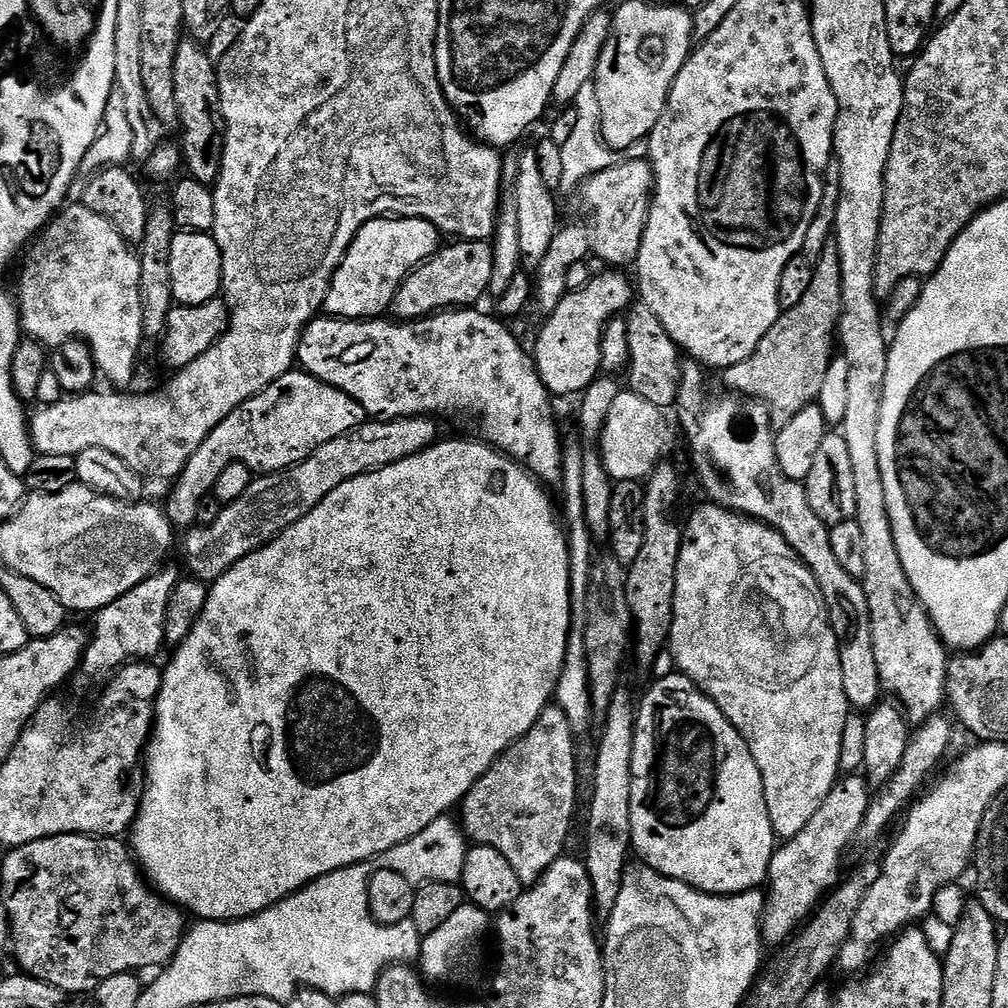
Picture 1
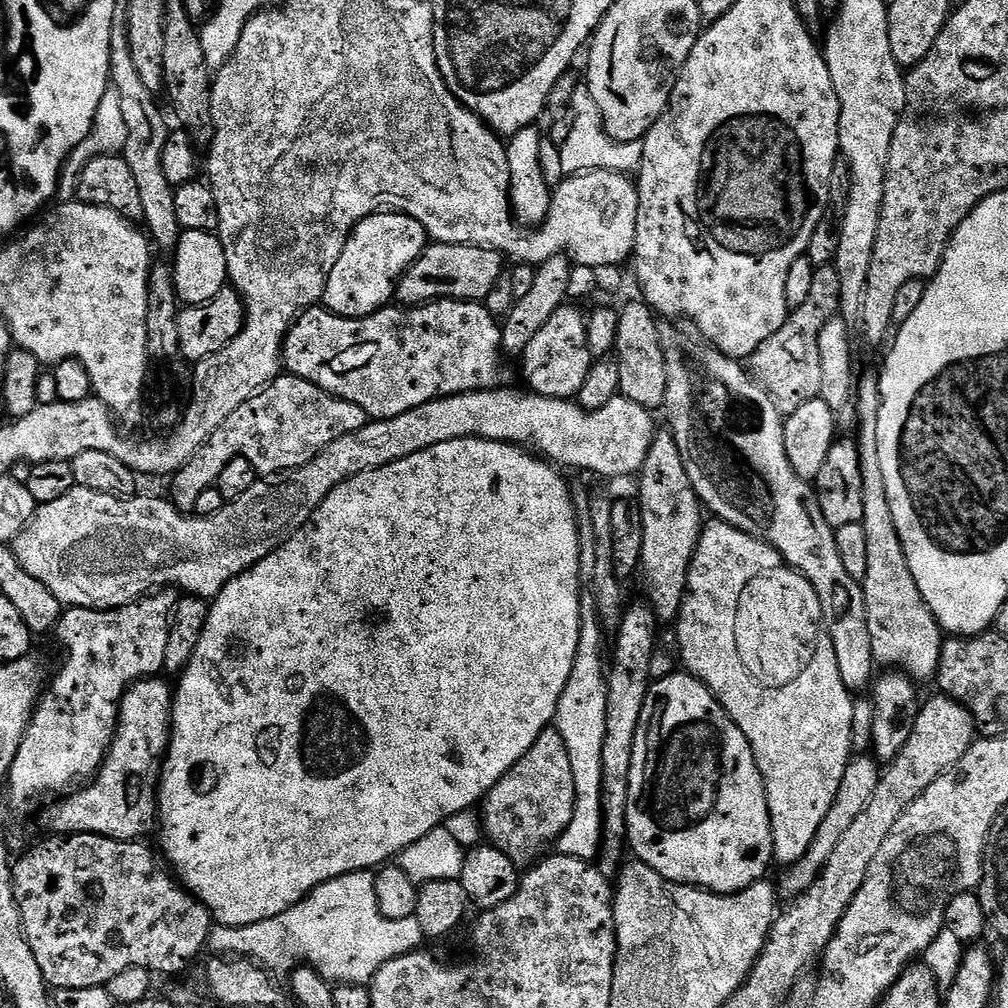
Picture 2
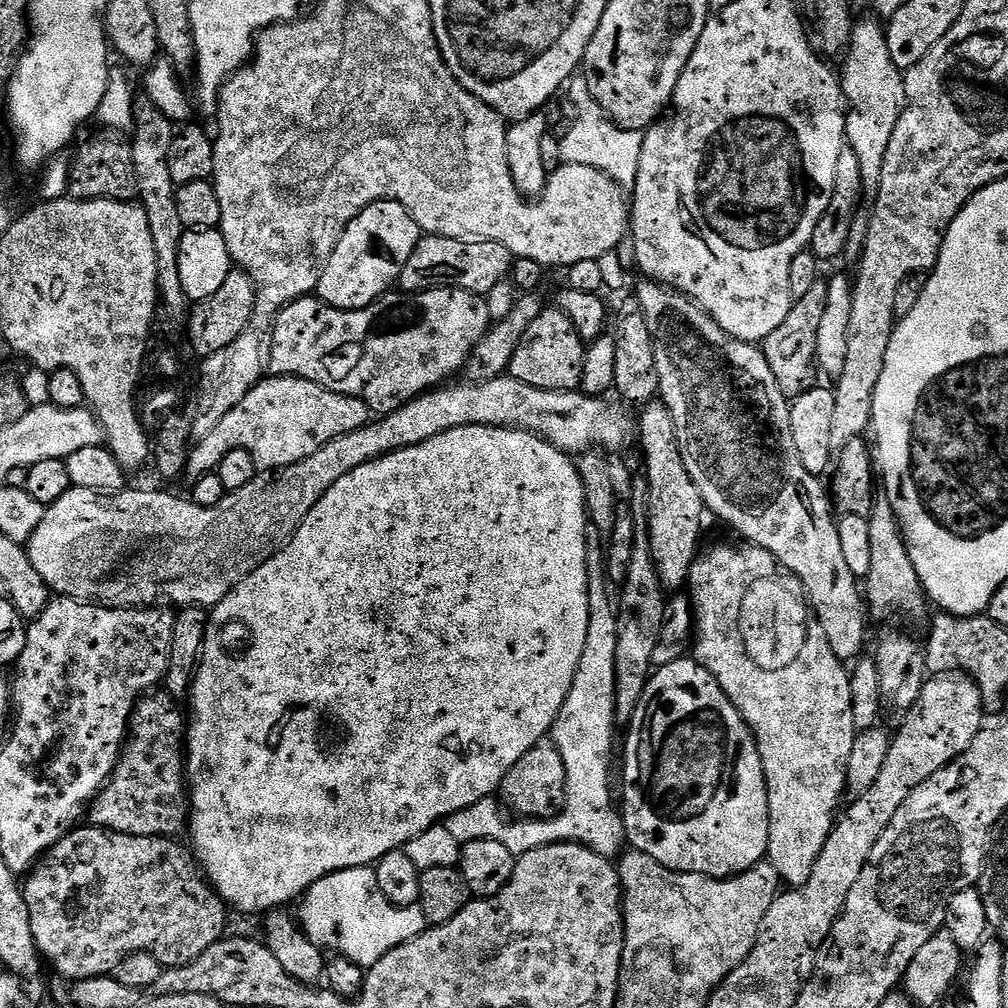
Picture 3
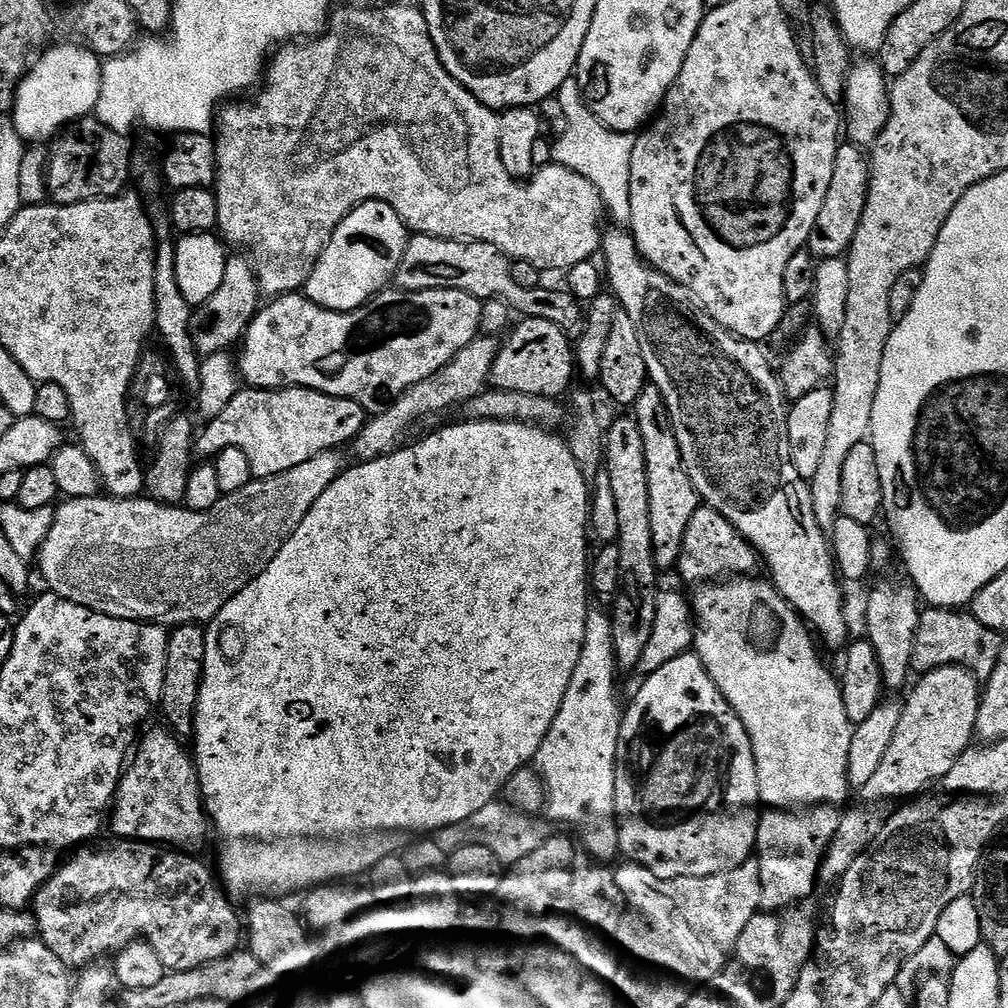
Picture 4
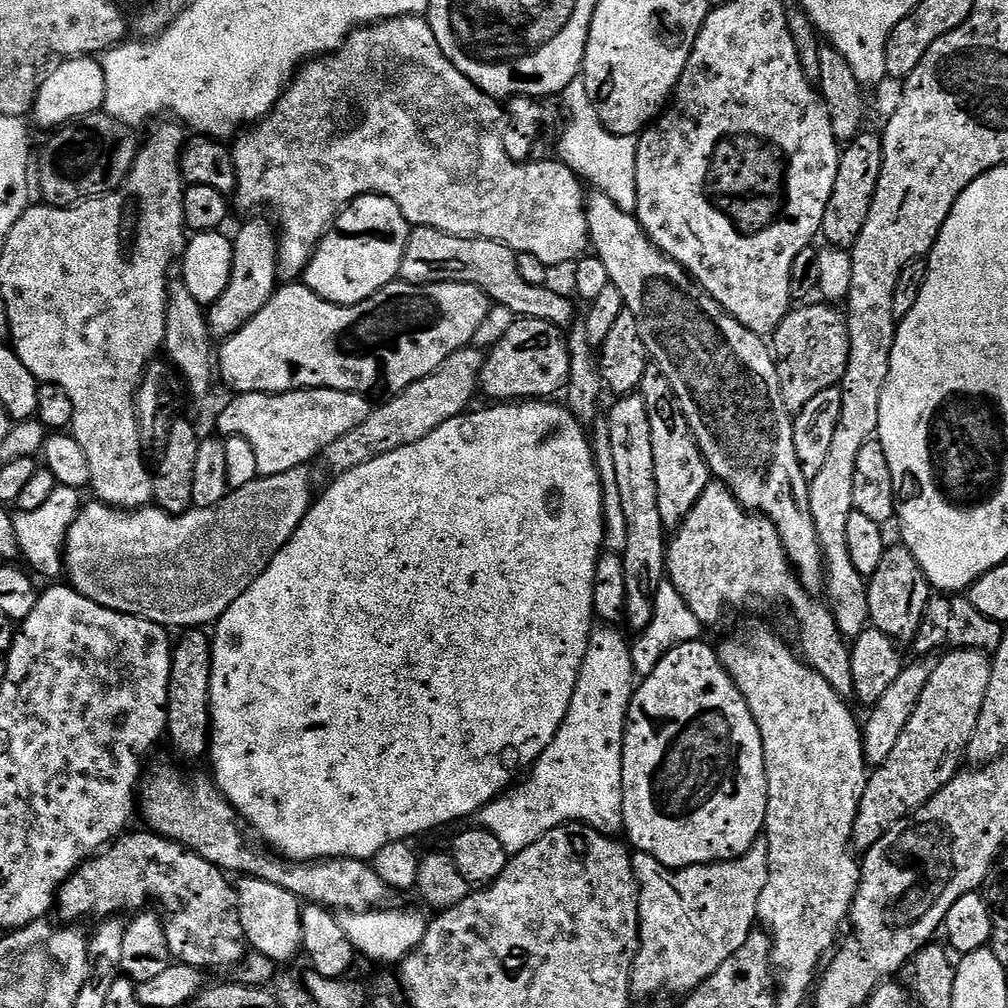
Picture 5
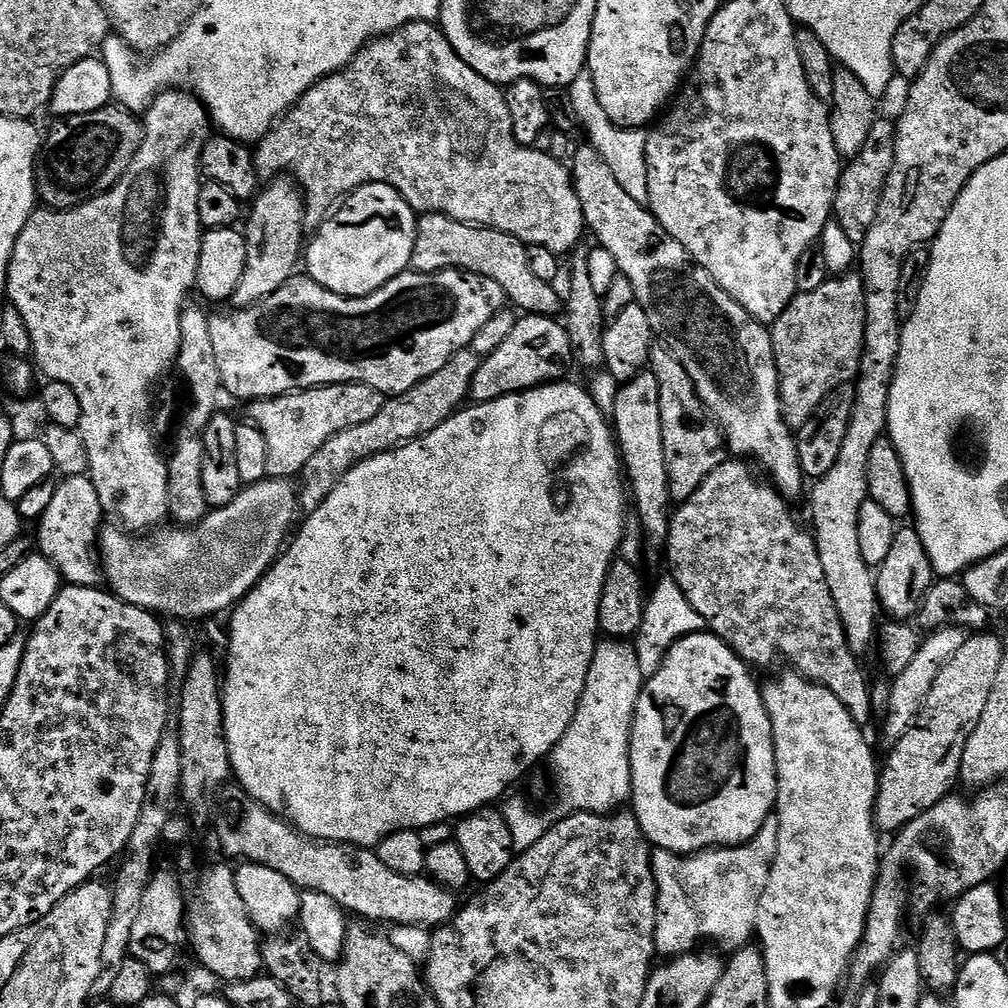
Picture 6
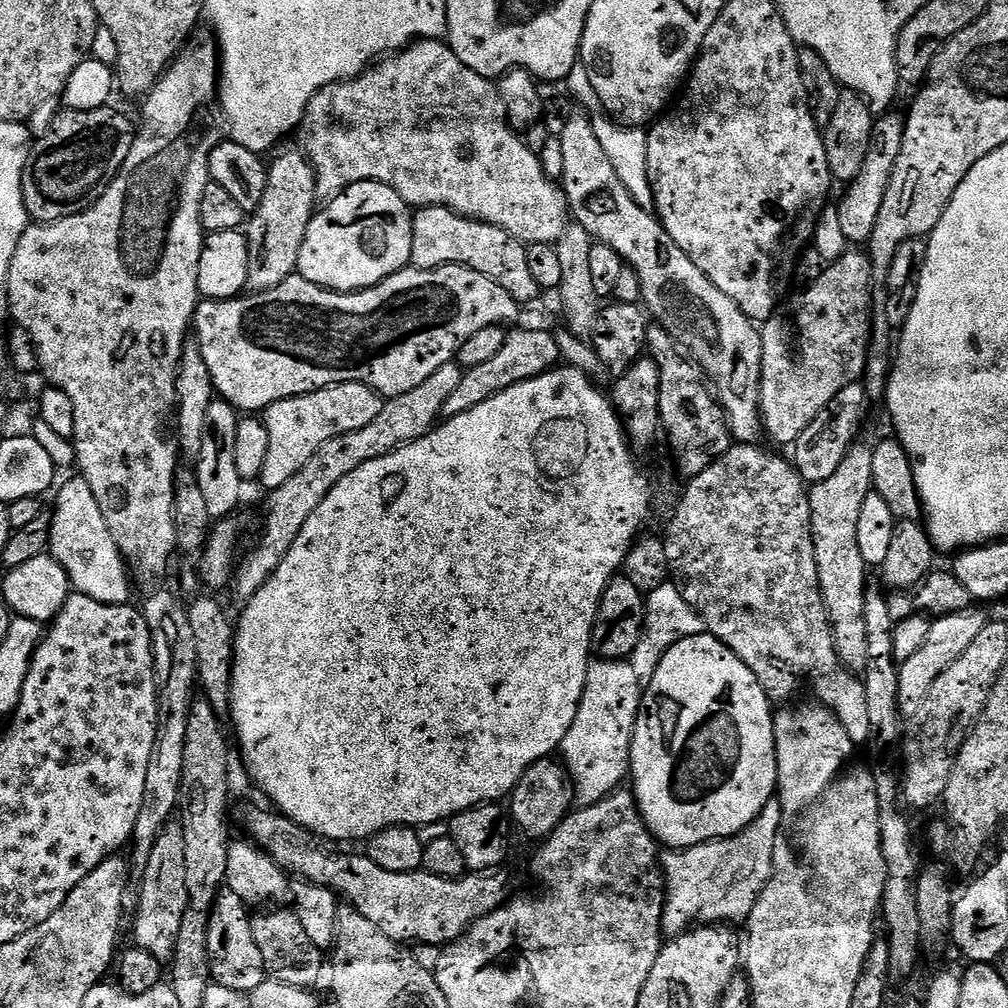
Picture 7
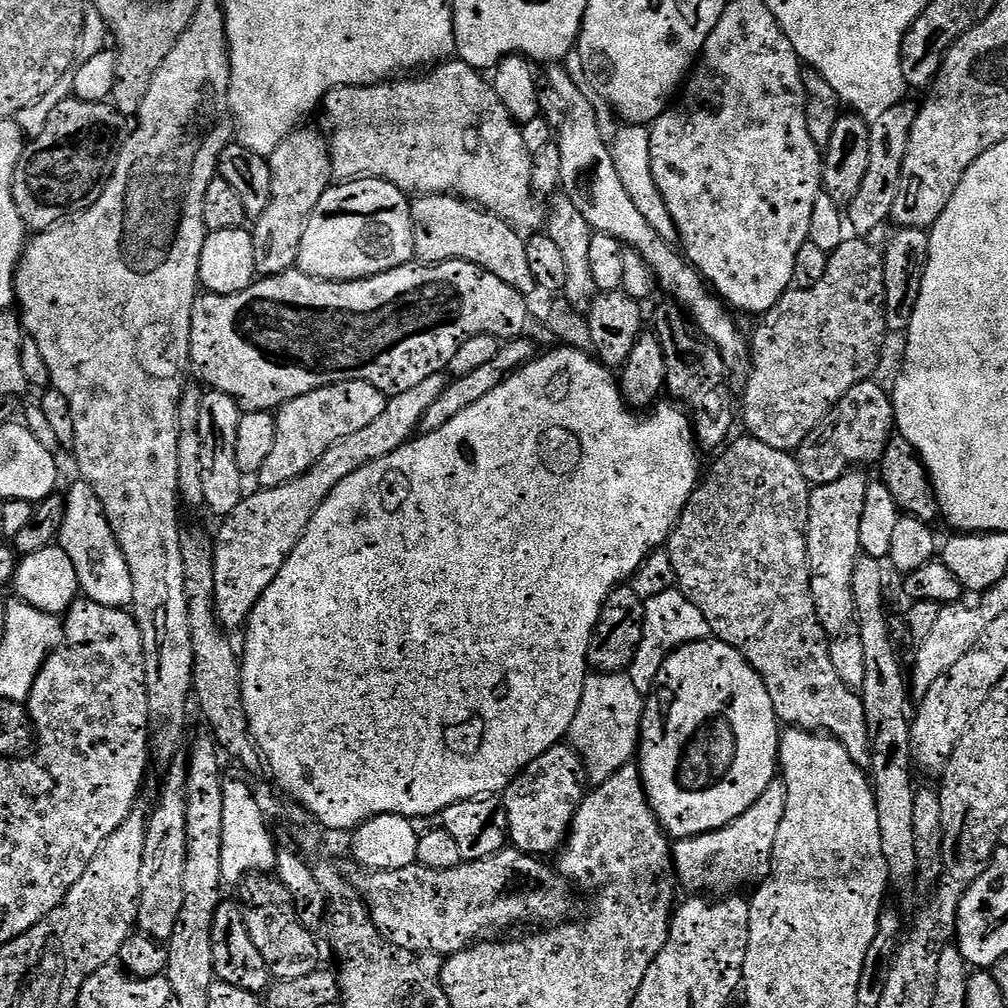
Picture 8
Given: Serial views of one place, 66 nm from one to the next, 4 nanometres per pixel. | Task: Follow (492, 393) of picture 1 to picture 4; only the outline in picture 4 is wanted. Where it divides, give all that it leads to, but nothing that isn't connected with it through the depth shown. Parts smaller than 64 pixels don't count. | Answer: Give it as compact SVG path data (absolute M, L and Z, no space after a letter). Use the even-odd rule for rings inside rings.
M399 286L380 292L377 296L372 297L368 303L363 304L361 308L356 308L352 312L335 312L329 308L324 308L320 304L315 304L304 294L278 296L268 303L265 303L260 311L257 312L252 320L252 325L248 327L248 331L244 334L242 341L244 353L238 356L238 366L242 371L243 383L254 388L313 388L331 396L357 400L359 404L364 405L365 409L368 410L376 410L381 406L387 405L406 390L418 386L418 382L422 382L425 378L430 378L430 374L438 374L438 370L442 370L442 366L446 366L451 362L454 354L458 354L458 350L462 350L462 346L470 346L470 342L481 335L480 323L482 322L482 312L485 305L485 301L479 300L474 294L463 292L457 288L427 288L417 292L406 292Z

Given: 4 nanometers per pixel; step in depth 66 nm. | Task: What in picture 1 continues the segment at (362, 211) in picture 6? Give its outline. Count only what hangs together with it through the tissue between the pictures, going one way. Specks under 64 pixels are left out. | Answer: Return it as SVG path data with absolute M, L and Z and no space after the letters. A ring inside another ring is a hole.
M406 216L366 222L366 226L358 230L334 274L323 311L329 317L341 320L383 317L391 309L392 299L401 282L441 247L442 233L425 220Z

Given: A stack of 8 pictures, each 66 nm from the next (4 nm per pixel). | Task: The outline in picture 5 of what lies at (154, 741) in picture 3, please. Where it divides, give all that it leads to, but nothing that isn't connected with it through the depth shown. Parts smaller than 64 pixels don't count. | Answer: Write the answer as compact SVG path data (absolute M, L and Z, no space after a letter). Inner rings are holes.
M156 764L152 769L147 769L146 775L142 780L142 787L138 792L138 812L144 815L144 820L149 829L155 832L158 836L164 836L167 840L176 840L179 844L183 844L185 848L189 848L191 852L197 852L199 856L202 858L206 858L206 862L210 862L214 866L218 866L219 868L224 869L225 873L233 874L232 872L244 872L240 874L247 874L248 876L253 876L254 878L258 878L259 880L265 880L266 882L274 882L274 886L282 886L282 890L290 890L290 894L294 894L300 901L307 902L308 904L318 904L323 908L327 908L329 910L337 910L336 908L345 908L348 911L348 914L363 914L366 912L371 912L373 910L380 910L385 907L384 904L388 900L388 895L390 895L390 889L376 873L375 867L367 860L355 860L354 858L350 858L349 856L339 856L337 860L314 860L311 862L297 862L294 860L286 860L283 856L269 850L263 843L255 842L256 844L251 844L248 841L249 833L246 831L245 821L242 819L239 812L237 812L236 807L227 802L219 802L220 804L203 804L200 801L200 796L195 792L194 789L188 785L188 780L183 776L182 773L179 772L178 769L175 768L172 764Z

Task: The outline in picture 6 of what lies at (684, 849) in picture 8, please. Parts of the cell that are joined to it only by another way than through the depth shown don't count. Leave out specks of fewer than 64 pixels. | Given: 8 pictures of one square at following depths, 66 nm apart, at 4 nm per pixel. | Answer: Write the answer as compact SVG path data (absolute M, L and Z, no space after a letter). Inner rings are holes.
M769 818L754 839L739 848L714 848L685 857L676 856L672 852L653 851L652 874L656 879L655 951L659 955L661 952L664 958L675 958L699 949L703 940L717 944L712 945L717 949L725 948L725 953L728 954L745 947L756 931L758 902L770 878L770 870L776 857L777 838L778 822L775 818Z

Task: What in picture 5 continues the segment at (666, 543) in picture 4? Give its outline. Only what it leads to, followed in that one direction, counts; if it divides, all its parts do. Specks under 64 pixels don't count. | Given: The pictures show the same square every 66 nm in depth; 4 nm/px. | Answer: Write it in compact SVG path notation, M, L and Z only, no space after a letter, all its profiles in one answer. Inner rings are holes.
M649 366L639 391L650 414L650 443L654 446L654 482L658 482L658 514L662 514L665 529L680 527L685 516L698 502L710 482L708 463L700 453L690 426L680 409L680 402L664 373Z

